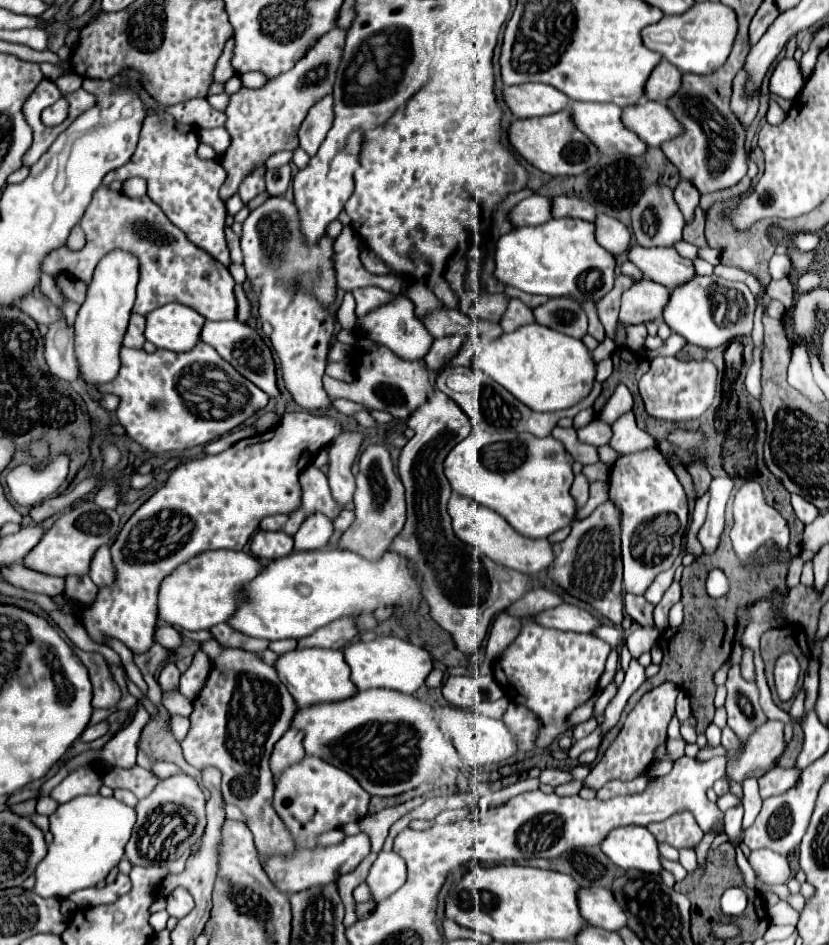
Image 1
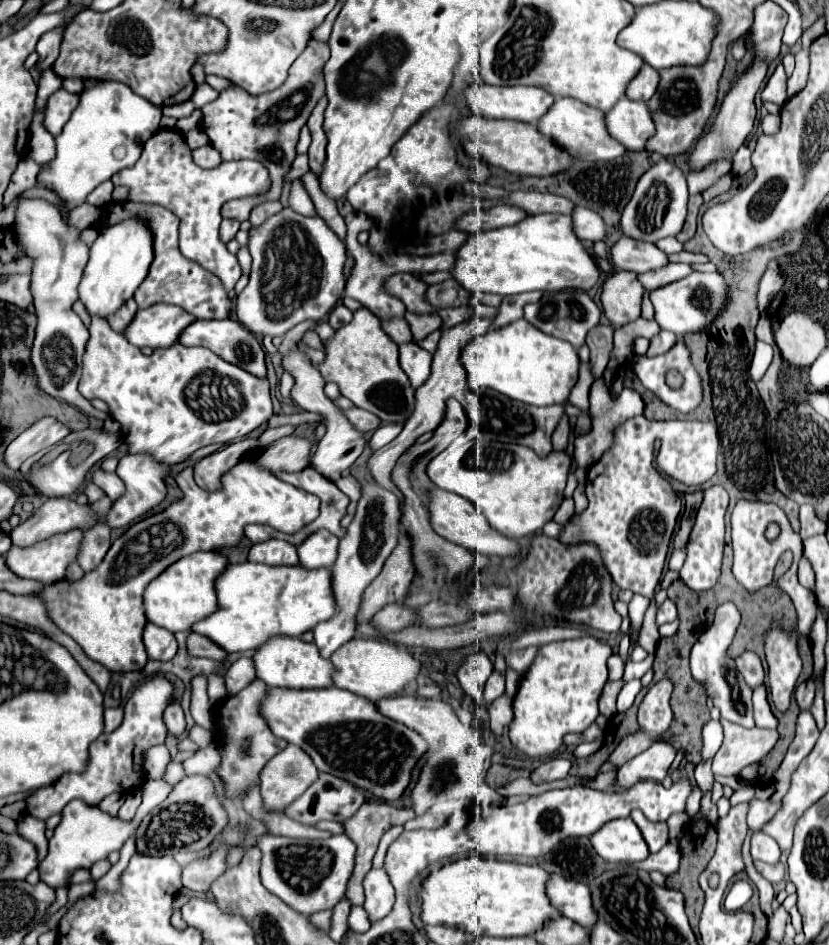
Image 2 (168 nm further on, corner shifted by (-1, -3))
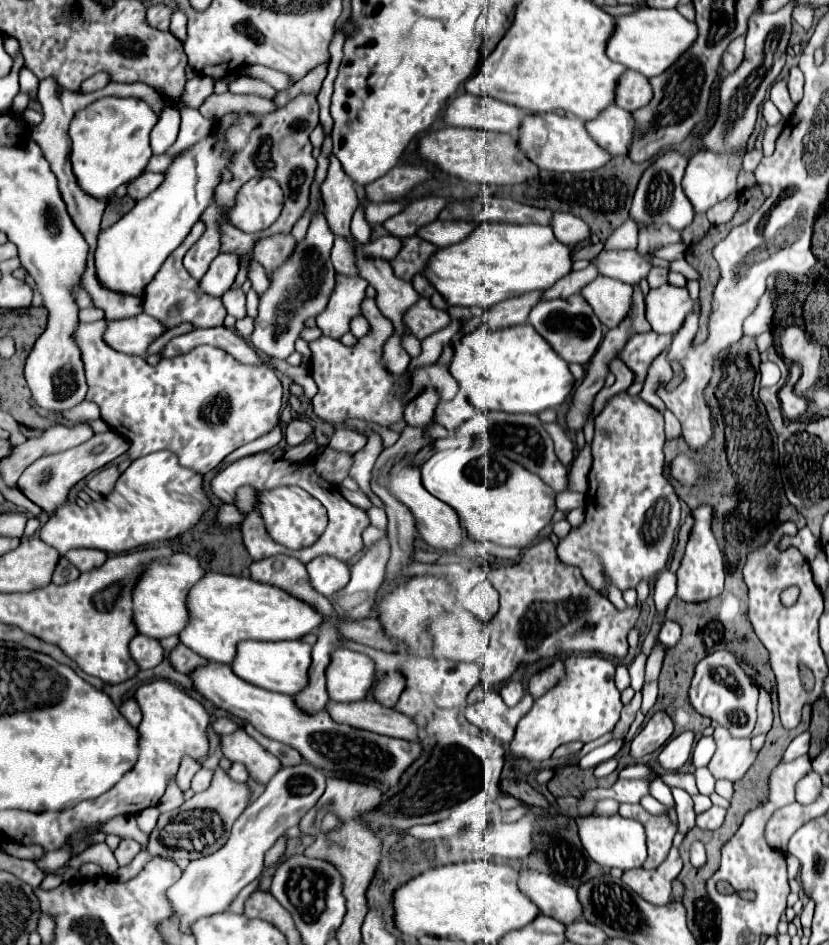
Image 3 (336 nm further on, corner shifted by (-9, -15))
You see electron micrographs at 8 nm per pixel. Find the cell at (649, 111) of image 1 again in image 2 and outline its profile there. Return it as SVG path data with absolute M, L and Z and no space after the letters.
M619 100L617 108L607 114L607 128L613 138L625 144L627 150L645 150L647 140L655 134L655 122L647 102Z

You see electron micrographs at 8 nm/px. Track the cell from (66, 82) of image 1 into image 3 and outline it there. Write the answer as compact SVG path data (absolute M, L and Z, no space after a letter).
M99 72L99 74L95 74L95 76L87 78L87 80L81 84L81 92L101 90L101 88L105 88L109 82L111 82L111 76L109 76L109 74L105 74L105 72Z

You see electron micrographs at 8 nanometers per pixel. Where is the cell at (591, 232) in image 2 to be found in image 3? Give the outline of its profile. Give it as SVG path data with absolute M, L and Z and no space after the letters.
M555 212L553 214L551 228L553 228L555 238L561 244L567 244L567 246L579 246L585 240L589 240L589 236L591 236L589 226L579 216L565 214L565 212Z

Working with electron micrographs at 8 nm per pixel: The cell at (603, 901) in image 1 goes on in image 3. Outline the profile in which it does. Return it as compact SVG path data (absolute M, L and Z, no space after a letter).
M519 868L517 886L539 908L541 914L551 916L563 924L571 924L581 914L577 890L569 888L567 884L557 884L551 876L531 868Z

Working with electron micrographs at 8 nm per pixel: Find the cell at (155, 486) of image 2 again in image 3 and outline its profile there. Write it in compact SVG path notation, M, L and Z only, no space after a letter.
M155 452L145 458L133 460L131 466L119 476L109 496L103 496L101 500L91 500L87 508L79 508L77 504L59 506L49 516L47 524L41 528L41 540L53 546L59 554L65 554L69 548L95 548L107 554L129 552L153 542L161 544L185 534L187 530L199 524L203 514L209 510L209 506L211 506L211 500L203 488L203 476L197 472L191 472L189 468L181 468L177 464L177 458L171 452Z

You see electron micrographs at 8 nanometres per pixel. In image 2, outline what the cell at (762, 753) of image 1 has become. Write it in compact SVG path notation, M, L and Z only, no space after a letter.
M721 720L725 740L713 758L713 772L717 776L739 776L739 772L765 758L779 740L777 730L743 728L729 720Z

